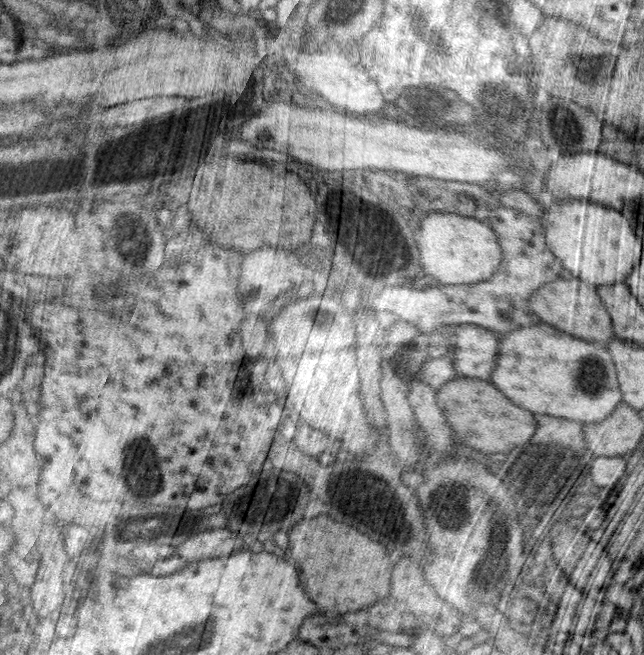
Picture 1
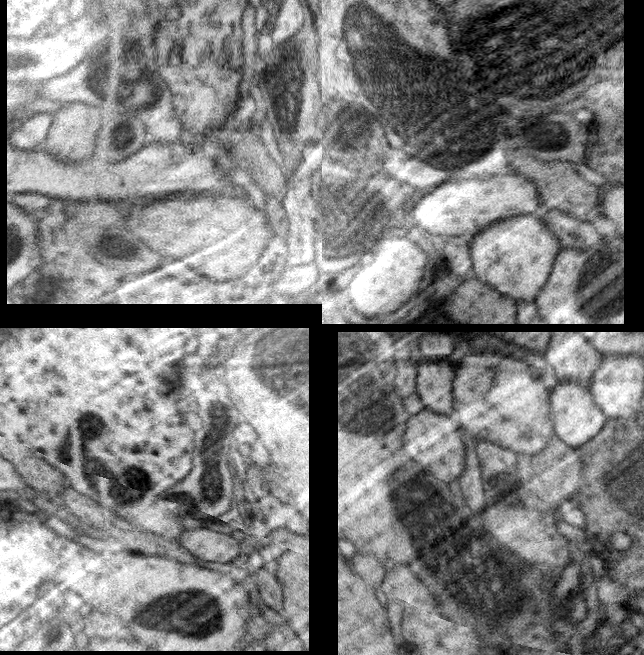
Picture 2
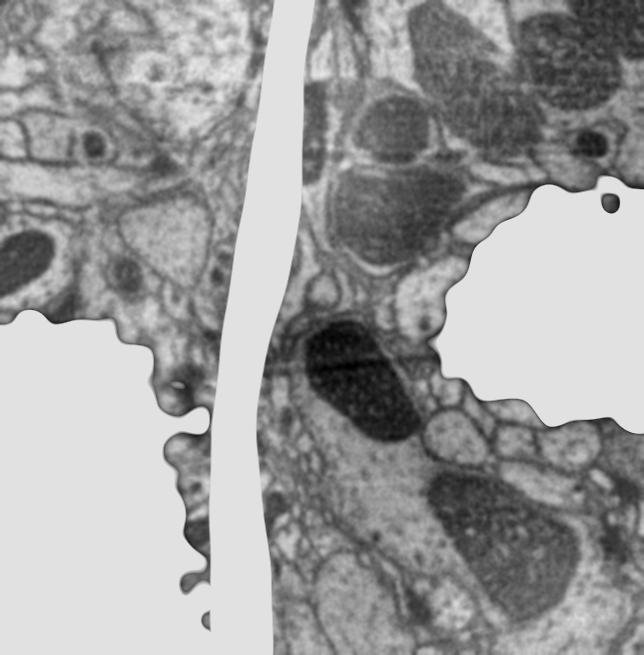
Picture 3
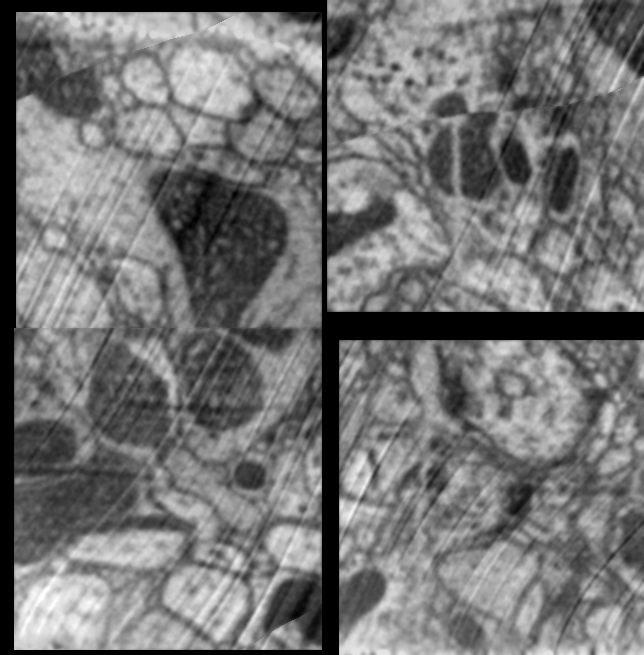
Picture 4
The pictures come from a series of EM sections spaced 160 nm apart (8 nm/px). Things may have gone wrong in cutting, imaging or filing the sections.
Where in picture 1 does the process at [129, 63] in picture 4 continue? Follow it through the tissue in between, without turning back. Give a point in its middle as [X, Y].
[478, 344]

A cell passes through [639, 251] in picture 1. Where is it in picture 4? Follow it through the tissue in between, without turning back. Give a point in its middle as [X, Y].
[212, 598]

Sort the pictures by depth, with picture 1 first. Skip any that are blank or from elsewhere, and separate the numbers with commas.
1, 2, 3, 4

